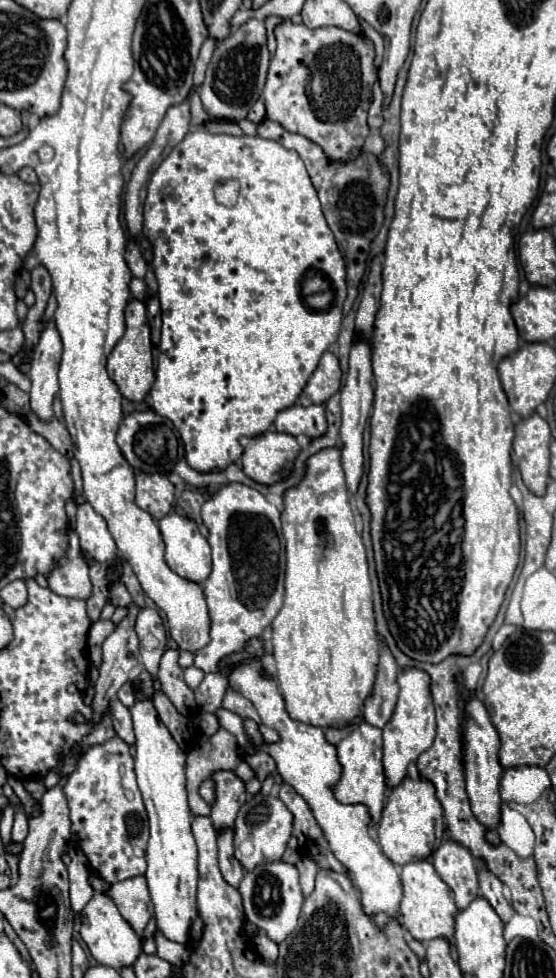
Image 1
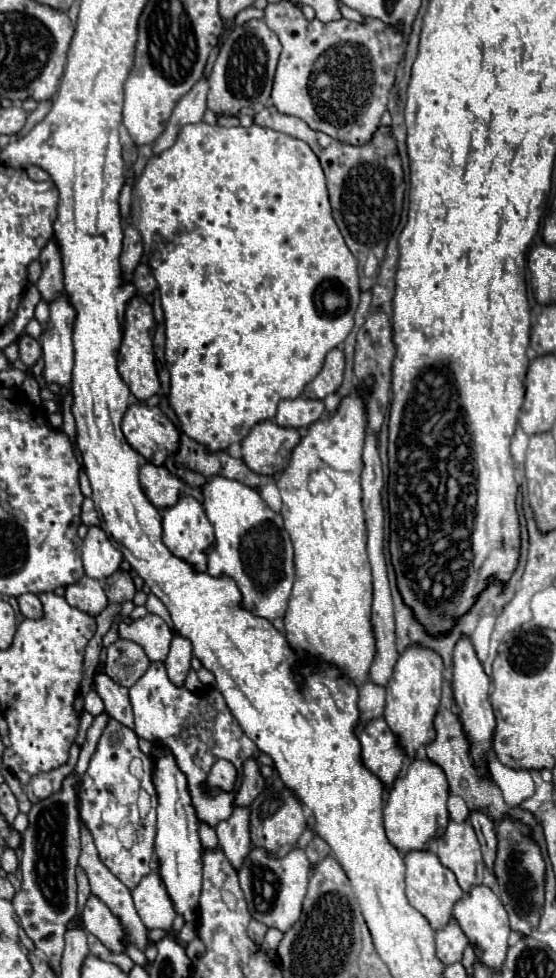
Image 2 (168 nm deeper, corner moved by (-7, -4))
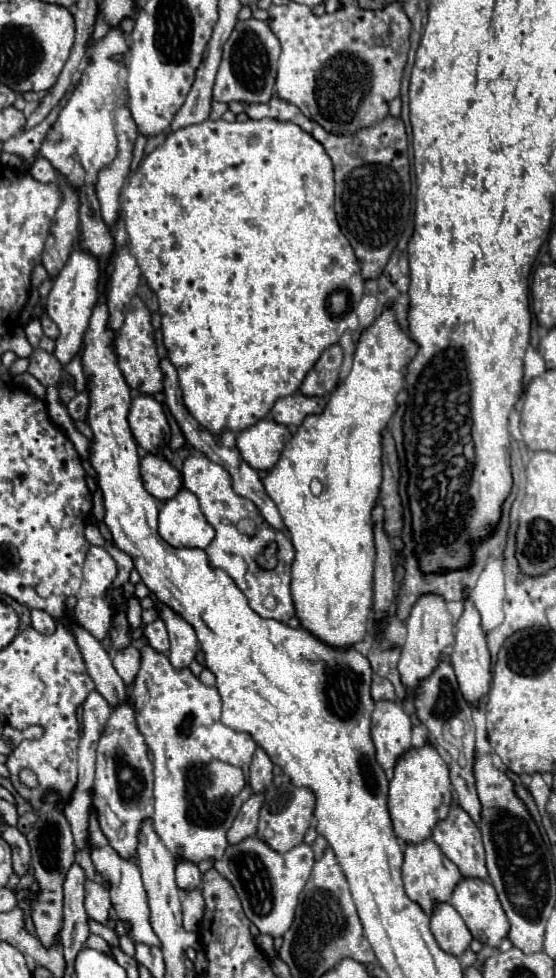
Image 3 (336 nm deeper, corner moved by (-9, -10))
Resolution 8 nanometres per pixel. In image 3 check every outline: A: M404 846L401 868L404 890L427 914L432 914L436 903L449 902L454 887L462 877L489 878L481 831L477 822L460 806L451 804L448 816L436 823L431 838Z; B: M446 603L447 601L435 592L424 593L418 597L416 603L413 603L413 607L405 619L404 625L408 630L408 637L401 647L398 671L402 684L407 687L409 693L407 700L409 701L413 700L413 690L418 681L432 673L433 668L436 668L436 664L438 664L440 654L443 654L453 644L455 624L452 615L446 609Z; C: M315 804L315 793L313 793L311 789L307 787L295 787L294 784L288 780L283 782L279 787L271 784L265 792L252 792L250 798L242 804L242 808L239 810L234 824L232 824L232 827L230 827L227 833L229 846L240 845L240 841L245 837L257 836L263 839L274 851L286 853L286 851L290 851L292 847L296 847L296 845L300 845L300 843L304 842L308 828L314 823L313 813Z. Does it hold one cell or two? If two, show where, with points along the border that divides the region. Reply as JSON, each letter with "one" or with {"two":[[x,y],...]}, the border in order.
{"A":{"two":[[431,837],[447,857],[463,876]]},"B":"one","C":{"two":[[265,792],[258,814],[257,835]]}}

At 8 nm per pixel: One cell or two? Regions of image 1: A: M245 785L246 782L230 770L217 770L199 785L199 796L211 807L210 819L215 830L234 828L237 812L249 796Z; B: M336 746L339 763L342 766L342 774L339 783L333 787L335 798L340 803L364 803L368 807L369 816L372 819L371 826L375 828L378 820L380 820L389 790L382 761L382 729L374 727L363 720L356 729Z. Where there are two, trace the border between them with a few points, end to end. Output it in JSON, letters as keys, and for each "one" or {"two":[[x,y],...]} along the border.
{"A":{"two":[[212,777],[215,784],[215,802],[211,808]]},"B":"one"}

